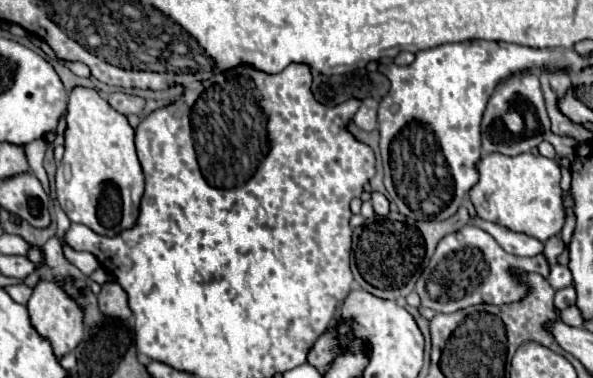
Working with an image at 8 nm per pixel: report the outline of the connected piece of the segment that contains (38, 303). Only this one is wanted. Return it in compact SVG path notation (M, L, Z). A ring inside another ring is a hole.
M43 278L35 286L33 296L27 302L27 312L29 312L31 326L37 330L37 334L41 338L49 340L57 360L61 360L65 354L73 352L75 346L81 342L81 338L85 334L85 326L81 322L81 310L77 310L77 302L73 302L71 298L65 298L65 292L61 290L61 284L53 282L51 278L49 280Z

